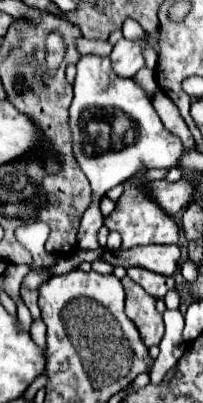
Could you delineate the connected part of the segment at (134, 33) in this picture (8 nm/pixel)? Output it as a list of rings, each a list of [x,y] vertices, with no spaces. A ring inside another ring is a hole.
[[[125,21],[123,35],[125,35],[125,39],[131,39],[131,41],[143,41],[145,39],[143,27],[137,21]]]

